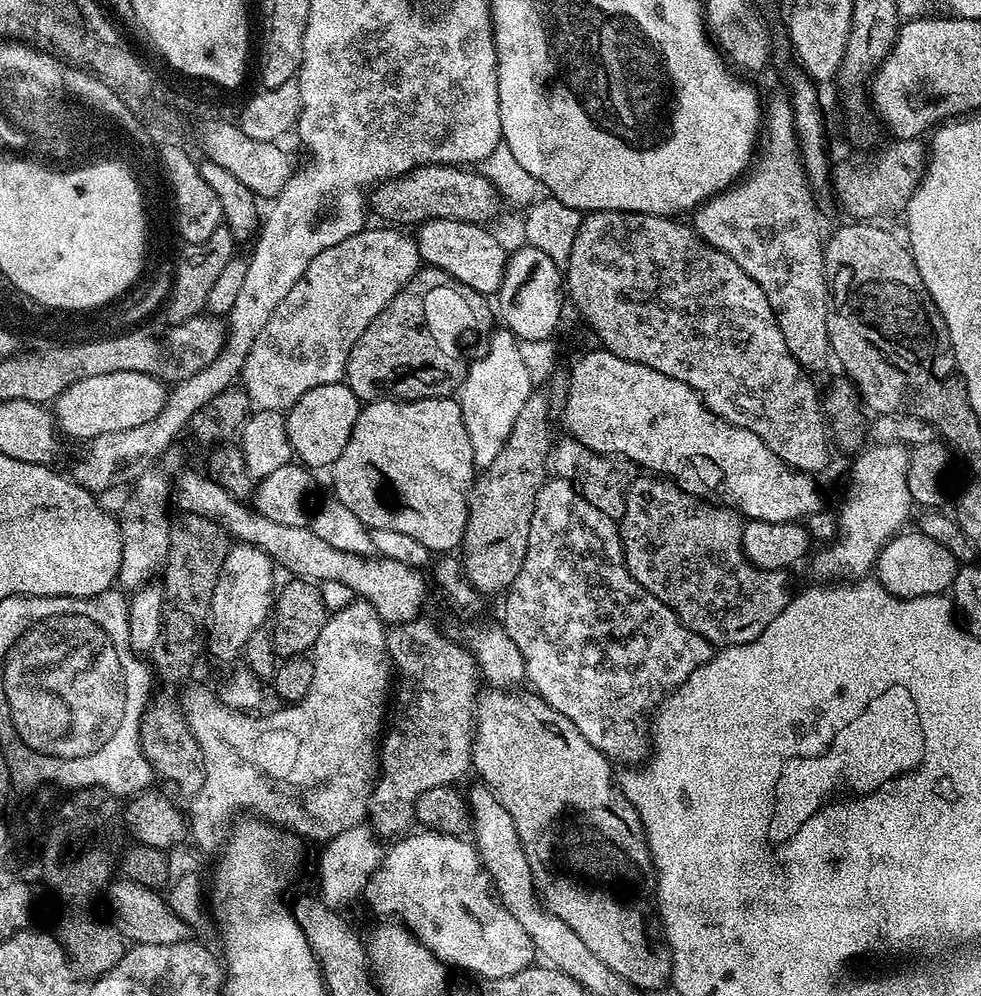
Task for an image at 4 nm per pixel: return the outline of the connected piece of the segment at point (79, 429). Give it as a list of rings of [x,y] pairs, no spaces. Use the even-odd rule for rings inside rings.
[[[119,372],[118,374],[98,374],[94,378],[82,378],[74,382],[54,401],[54,419],[57,429],[65,437],[73,436],[76,440],[89,442],[102,434],[113,434],[114,431],[131,430],[134,426],[150,422],[157,418],[165,405],[166,388],[161,381],[137,372]]]

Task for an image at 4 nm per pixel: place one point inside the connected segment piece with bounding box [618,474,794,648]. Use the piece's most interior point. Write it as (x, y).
(685, 550)

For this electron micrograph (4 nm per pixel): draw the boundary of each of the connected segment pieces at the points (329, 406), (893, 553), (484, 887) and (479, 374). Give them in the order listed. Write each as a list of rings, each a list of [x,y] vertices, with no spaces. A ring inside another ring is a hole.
[[[347,383],[314,386],[314,390],[306,390],[294,406],[287,409],[288,437],[292,443],[295,459],[309,469],[327,469],[336,463],[338,454],[346,450],[346,442],[350,442],[350,434],[354,430],[354,422],[360,417],[361,401],[347,386]]]
[[[918,530],[901,531],[892,537],[880,552],[874,565],[875,579],[895,596],[939,596],[951,589],[958,561],[946,546],[938,546],[934,538],[926,538]]]
[[[419,831],[397,839],[393,843],[397,844],[385,851],[378,870],[368,879],[368,887],[362,892],[363,899],[368,899],[369,906],[384,916],[380,918],[399,921],[415,939],[449,966],[457,964],[468,972],[477,972],[484,980],[506,978],[529,967],[534,960],[532,939],[494,895],[492,882],[476,853],[475,843],[459,836],[447,836],[445,832]]]
[[[496,330],[491,333],[488,342],[488,353],[481,360],[473,359],[469,363],[464,383],[458,388],[458,403],[466,434],[470,434],[472,463],[480,470],[488,468],[490,462],[498,458],[506,438],[510,438],[514,420],[521,413],[522,406],[526,406],[526,398],[530,398],[534,391],[530,371],[519,354],[517,338],[507,330]]]

